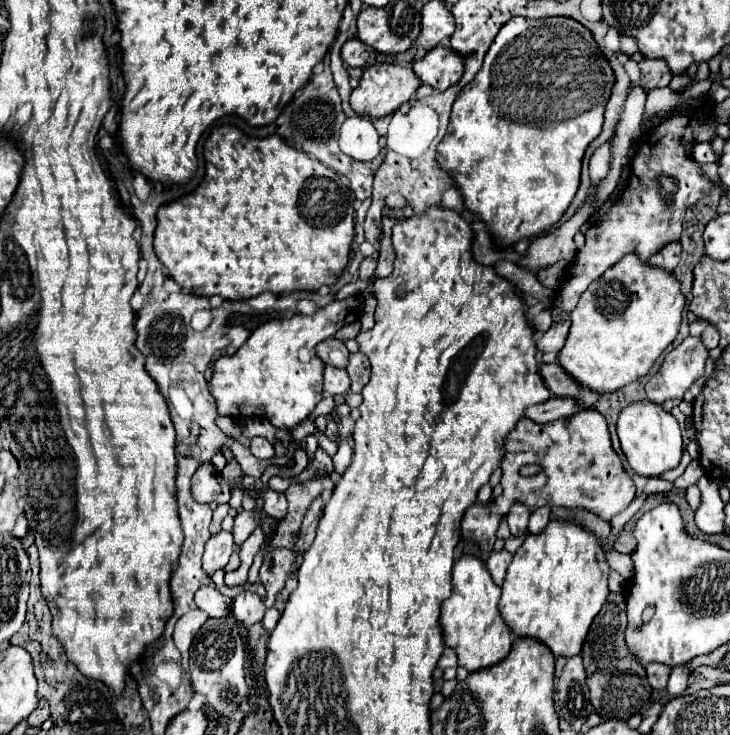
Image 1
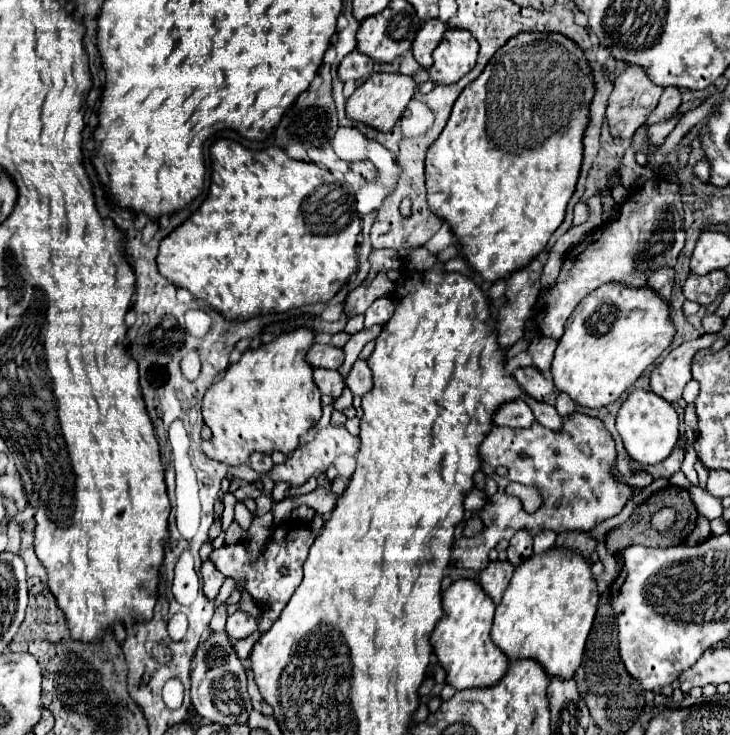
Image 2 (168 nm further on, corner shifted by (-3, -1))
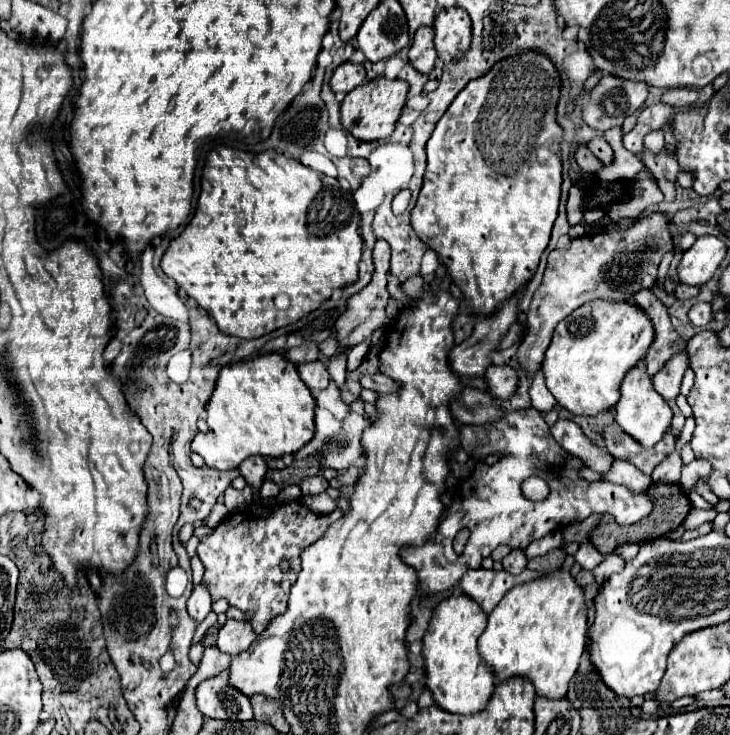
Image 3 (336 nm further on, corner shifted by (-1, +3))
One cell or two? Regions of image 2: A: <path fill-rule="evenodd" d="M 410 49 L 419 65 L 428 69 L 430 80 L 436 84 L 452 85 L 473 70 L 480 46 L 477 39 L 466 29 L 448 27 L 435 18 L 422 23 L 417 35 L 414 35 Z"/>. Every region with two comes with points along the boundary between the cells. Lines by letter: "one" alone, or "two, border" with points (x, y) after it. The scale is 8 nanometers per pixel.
A: two, border (447, 26), (440, 41), (431, 52), (431, 59), (433, 61), (428, 68)

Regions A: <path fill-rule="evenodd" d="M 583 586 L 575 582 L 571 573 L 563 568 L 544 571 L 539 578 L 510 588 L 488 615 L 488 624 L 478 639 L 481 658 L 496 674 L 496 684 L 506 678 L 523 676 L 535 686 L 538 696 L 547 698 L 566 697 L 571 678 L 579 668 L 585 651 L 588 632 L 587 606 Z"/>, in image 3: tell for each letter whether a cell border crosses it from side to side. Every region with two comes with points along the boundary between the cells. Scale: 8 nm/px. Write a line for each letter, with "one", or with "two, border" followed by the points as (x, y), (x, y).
A: one

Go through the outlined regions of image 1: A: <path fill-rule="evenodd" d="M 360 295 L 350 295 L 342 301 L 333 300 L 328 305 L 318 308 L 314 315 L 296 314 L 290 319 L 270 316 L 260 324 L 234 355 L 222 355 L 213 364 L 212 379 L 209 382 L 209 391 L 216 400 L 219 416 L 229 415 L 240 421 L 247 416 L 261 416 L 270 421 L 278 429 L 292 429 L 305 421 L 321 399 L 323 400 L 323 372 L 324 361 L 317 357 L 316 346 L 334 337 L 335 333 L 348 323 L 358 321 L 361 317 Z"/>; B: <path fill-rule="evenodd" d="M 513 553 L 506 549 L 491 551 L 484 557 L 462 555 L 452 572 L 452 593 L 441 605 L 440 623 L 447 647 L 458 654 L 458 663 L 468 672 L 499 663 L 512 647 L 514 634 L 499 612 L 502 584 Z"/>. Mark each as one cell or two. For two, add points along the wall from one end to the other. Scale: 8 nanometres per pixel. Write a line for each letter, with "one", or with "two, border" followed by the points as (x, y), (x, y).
A: one
B: two, border (485, 559), (485, 567), (491, 579), (500, 586)

